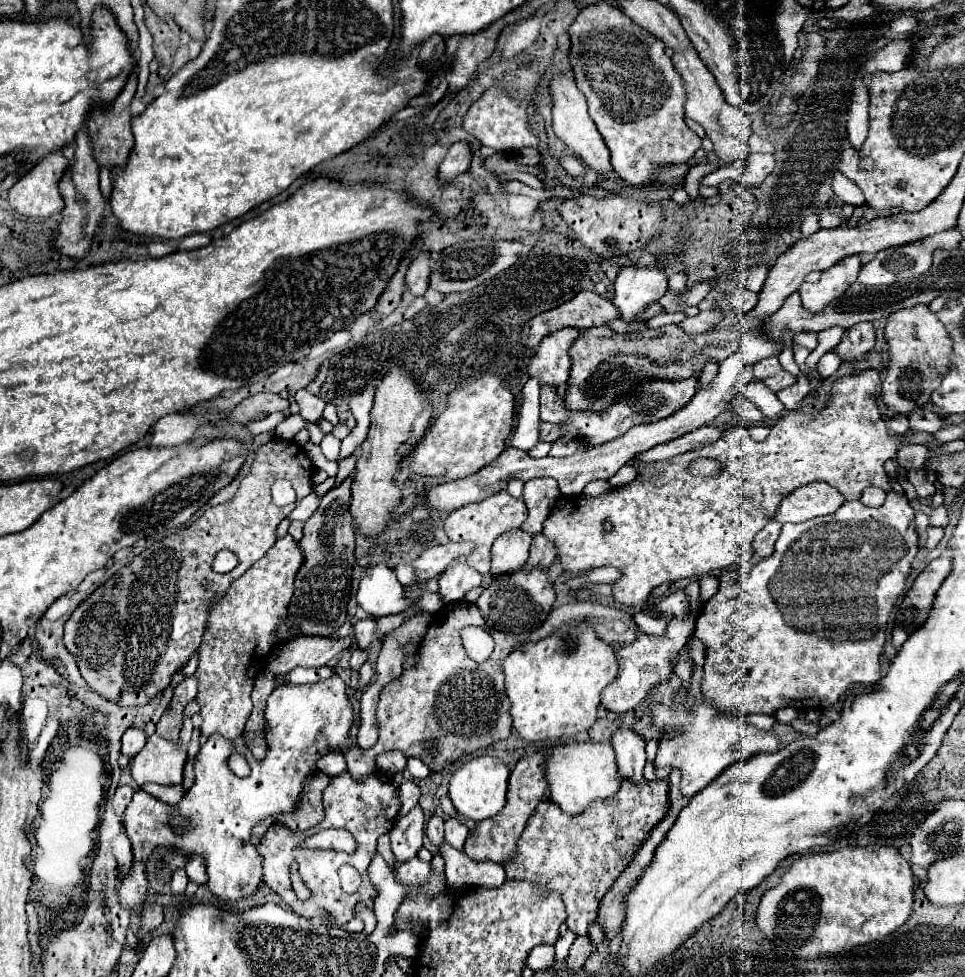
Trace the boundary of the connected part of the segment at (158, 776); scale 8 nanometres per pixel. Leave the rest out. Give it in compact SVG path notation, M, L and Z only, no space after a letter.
M182 717L182 729L178 741L170 741L152 733L144 749L130 761L132 779L137 785L144 783L182 783L182 767L192 735L190 717Z

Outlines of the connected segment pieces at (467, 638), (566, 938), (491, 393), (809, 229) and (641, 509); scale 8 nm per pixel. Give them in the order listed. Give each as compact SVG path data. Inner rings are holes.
M464 627L462 631L462 643L466 653L476 661L482 663L490 657L492 649L494 649L494 639L490 637L488 631L480 629L480 627Z
M566 931L566 933L556 941L554 949L556 949L556 959L558 959L558 961L564 961L564 959L566 959L568 949L570 949L570 945L574 943L574 939L576 939L576 937L574 937L570 931Z
M484 373L476 381L448 393L446 409L432 419L422 441L400 461L400 471L408 477L446 477L448 481L470 477L498 459L512 423L514 395L510 393L506 377L500 373Z
M808 215L800 227L802 231L802 237L808 237L808 235L814 235L816 231L820 231L820 223L818 223L818 215Z
M872 369L862 371L862 373L858 373L858 375L842 377L842 379L836 381L836 385L834 385L834 389L832 389L832 395L830 395L830 399L828 399L828 405L826 405L824 409L820 409L820 411L816 411L816 413L812 413L812 415L810 415L810 413L798 413L798 411L786 413L784 417L780 417L780 419L776 421L776 425L772 425L770 435L768 435L762 443L754 441L754 439L748 435L748 429L746 429L746 427L742 427L742 425L730 427L730 429L726 429L726 431L722 433L722 437L720 437L718 441L714 441L714 443L710 443L710 445L704 445L704 447L698 449L698 451L688 451L688 453L676 455L676 457L672 457L672 459L668 459L668 461L658 461L658 463L650 463L650 465L642 467L642 469L638 471L638 477L636 477L632 483L628 483L628 485L624 485L624 487L620 487L620 489L612 489L612 493L600 495L600 497L586 497L586 495L560 497L560 511L556 510L548 515L546 521L543 523L543 534L554 543L556 549L558 549L558 559L562 561L562 567L564 567L566 571L570 571L570 573L584 573L584 571L590 571L590 569L594 569L594 567L606 567L606 565L612 565L612 567L620 569L620 571L622 571L622 577L614 583L614 599L616 599L618 603L622 603L624 607L640 607L640 605L648 599L650 591L652 591L654 587L662 585L662 583L672 583L672 581L686 579L686 577L692 577L692 575L704 575L704 573L708 573L708 571L712 571L712 569L722 569L722 567L728 567L728 565L746 563L746 561L750 561L752 555L754 555L754 551L752 551L754 535L756 535L764 525L768 525L768 523L774 519L774 511L776 511L780 499L782 499L784 495L788 495L788 493L790 493L792 489L796 489L796 487L802 487L802 485L814 483L814 481L824 481L824 483L832 485L834 489L838 489L846 499L860 499L860 495L862 495L862 491L864 491L866 487L880 487L880 489L886 491L886 493L892 491L892 479L890 479L888 473L884 471L884 463L886 463L888 459L894 459L894 457L896 457L896 453L898 453L898 449L902 447L906 435L888 435L886 425L884 425L884 421L882 421L882 417L880 417L880 413L878 413L878 399L876 399L876 397L878 397L878 389L880 389L878 383L880 383L880 373L878 373L878 371L872 371ZM696 459L714 459L714 461L722 463L722 469L720 469L720 473L716 473L714 477L696 477L696 475L692 475L692 473L688 471L690 463L696 461ZM606 519L612 521L612 533L604 533L604 529L602 529L602 523L604 523Z

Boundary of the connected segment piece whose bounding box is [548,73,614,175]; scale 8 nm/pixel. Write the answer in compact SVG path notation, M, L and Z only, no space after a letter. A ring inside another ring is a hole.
M560 73L556 75L550 83L548 83L548 89L550 89L550 97L552 97L552 127L554 127L554 133L582 159L582 163L590 169L594 169L596 173L612 173L612 165L610 165L610 151L606 149L606 143L602 141L602 135L598 133L590 113L588 113L588 107L586 107L586 99L584 95L578 91L576 83L574 83L574 77L572 75L566 75L566 73Z

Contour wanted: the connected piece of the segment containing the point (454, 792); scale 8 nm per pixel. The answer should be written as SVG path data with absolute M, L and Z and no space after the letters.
M480 755L464 763L450 779L450 793L456 811L472 821L482 821L494 817L506 803L506 789L508 789L508 775L510 769L496 757Z

